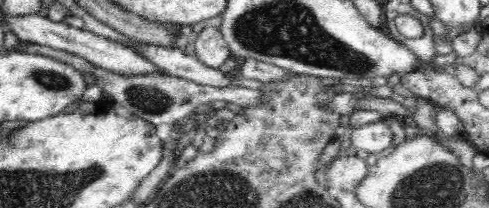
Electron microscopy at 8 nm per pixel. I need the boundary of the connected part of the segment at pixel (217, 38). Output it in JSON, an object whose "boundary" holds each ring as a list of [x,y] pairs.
{"boundary":[[[207,26],[199,31],[196,38],[191,38],[190,50],[207,67],[219,70],[225,59],[232,55],[228,43],[219,29]]]}

